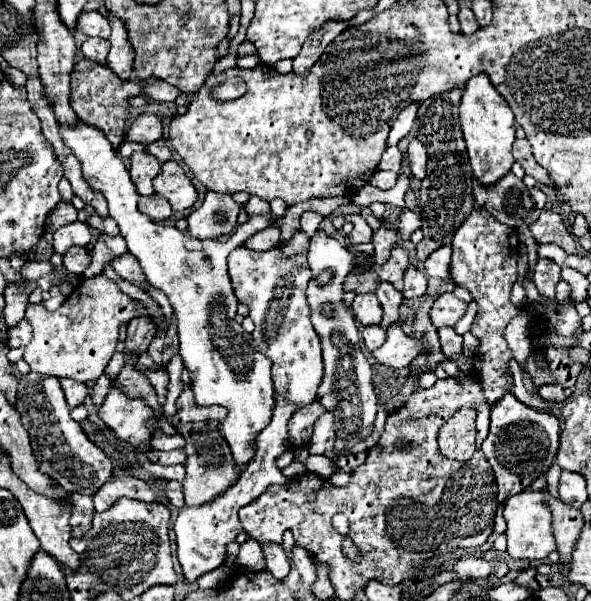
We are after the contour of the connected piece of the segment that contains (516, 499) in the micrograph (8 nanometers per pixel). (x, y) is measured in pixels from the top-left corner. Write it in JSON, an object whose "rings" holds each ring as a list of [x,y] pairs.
{"rings":[[[525,491],[509,497],[509,505],[505,505],[507,519],[507,553],[513,559],[545,559],[555,551],[555,537],[551,533],[551,509],[540,491]]]}

